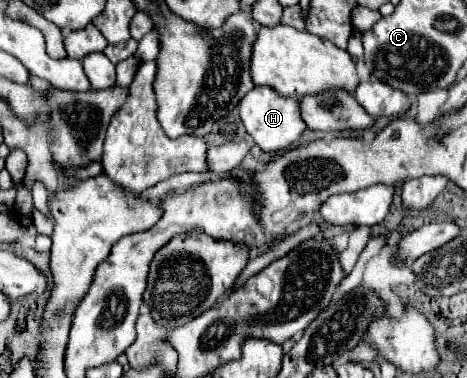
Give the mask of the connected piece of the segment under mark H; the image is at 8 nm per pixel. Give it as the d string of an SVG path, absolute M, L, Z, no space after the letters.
M255 87L239 101L239 113L241 121L245 125L245 131L253 137L253 141L269 153L289 151L295 141L305 133L307 125L303 125L301 111L299 111L299 99L293 97L281 97L271 87Z

